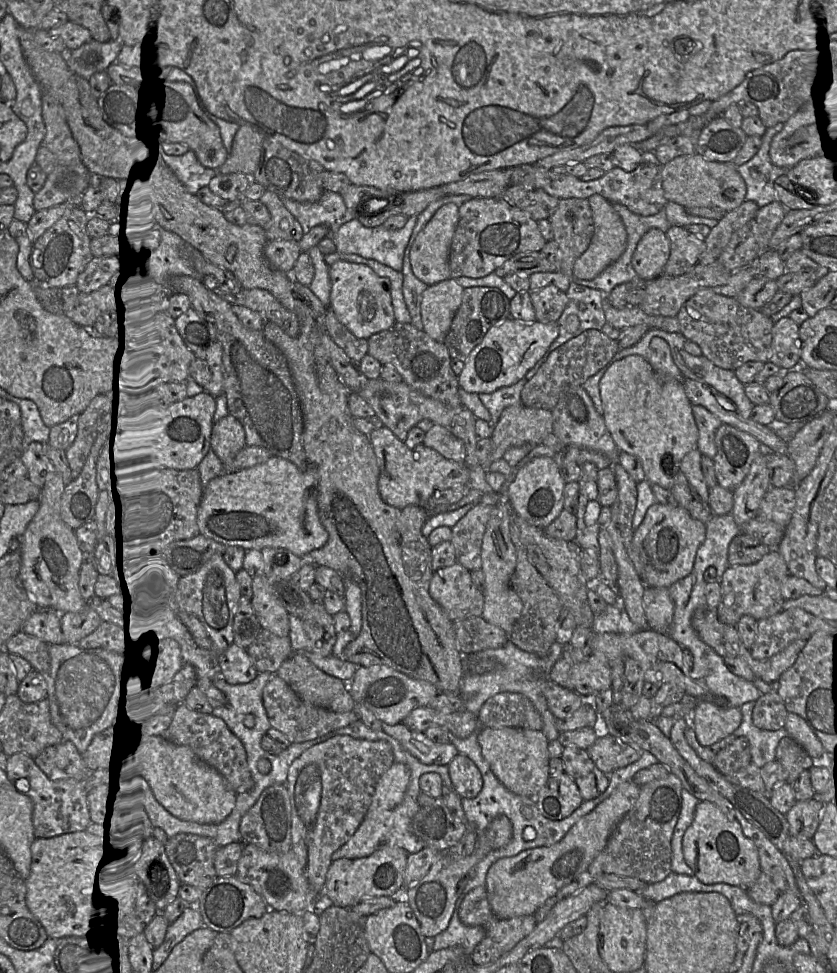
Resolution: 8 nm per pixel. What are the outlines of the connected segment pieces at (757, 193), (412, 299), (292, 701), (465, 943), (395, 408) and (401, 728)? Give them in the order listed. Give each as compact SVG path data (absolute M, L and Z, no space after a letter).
M778 123L767 128L761 137L758 152L749 161L737 166L737 171L746 184L745 200L754 201L759 207L776 200L775 179L786 174L789 169L774 165L769 156L771 140L775 134L781 131L783 125L783 123Z
M424 226L417 227L416 232L413 236L410 237L409 242L406 246L404 252L404 261L403 261L403 295L406 306L408 308L411 324L414 325L417 329L423 330L420 305L422 301L422 296L424 291L427 289L428 285L419 280L413 273L411 262L410 262L410 252L412 245L418 236L418 233L422 230Z
M279 676L274 677L264 687L263 705L271 727L282 732L291 743L314 740L360 720L355 711L337 713L307 704Z
M455 908L448 927L435 936L432 951L438 951L453 946L461 946L468 956L485 937L485 930L480 926L464 925Z
M382 379L369 380L365 387L356 393L373 408L383 425L390 429L401 441L405 441L409 430L417 426L418 422L423 419L429 419L434 424L446 428L454 436L458 437L465 446L466 457L464 464L469 468L468 486L483 492L492 491L485 479L486 470L479 463L475 452L478 440L475 432L477 418L468 408L463 405L458 408L450 408L435 399L420 394L407 383L391 383Z
M403 722L396 725L382 723L382 730L396 739L406 751L426 765L448 766L458 754L452 743L433 742L423 732L411 730Z

